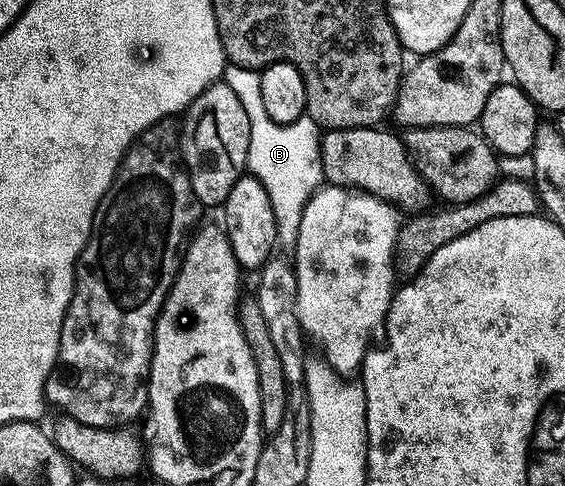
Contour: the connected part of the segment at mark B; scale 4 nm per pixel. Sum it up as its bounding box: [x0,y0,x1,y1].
[223,65,325,249]

